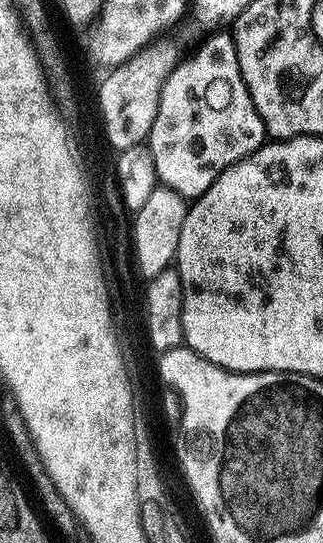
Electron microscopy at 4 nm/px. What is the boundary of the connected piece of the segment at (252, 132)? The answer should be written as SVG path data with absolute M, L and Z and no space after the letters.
M215 33L199 53L191 60L182 62L172 72L166 85L163 86L159 99L159 112L151 127L149 143L155 157L155 174L158 182L165 187L172 187L188 201L198 199L219 174L229 165L241 161L253 154L265 142L263 118L259 116L249 89L243 80L243 74L237 61L235 40L230 34Z

